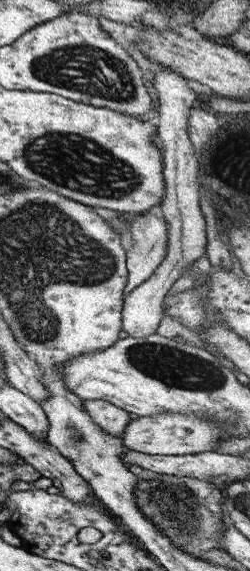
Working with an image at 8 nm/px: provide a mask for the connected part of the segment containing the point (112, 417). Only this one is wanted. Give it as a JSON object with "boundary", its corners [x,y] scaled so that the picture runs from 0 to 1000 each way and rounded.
{"boundary":[[[340,701],[336,716],[416,760],[480,771],[500,765],[504,748],[524,741],[512,720],[412,701]]]}

